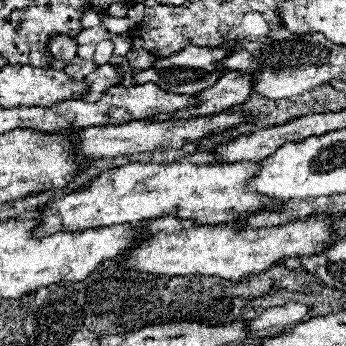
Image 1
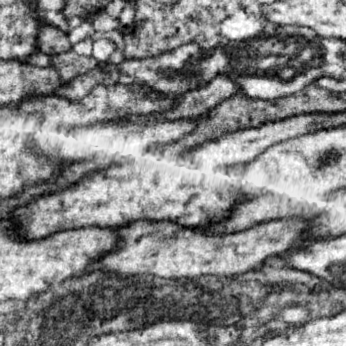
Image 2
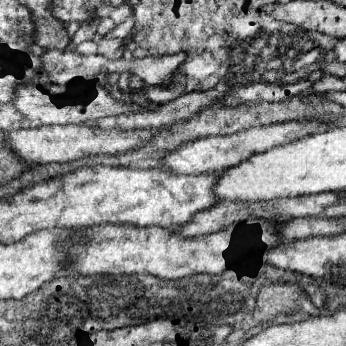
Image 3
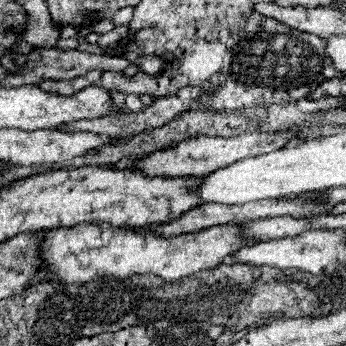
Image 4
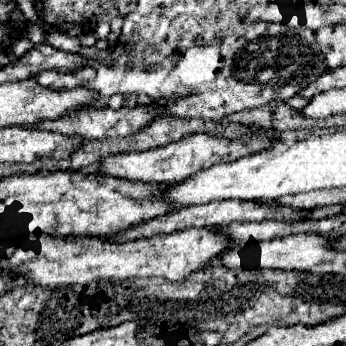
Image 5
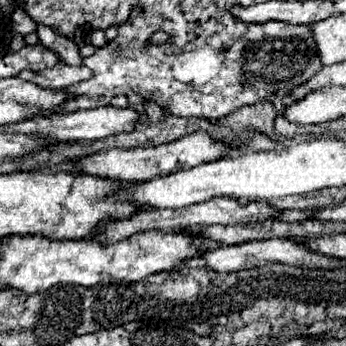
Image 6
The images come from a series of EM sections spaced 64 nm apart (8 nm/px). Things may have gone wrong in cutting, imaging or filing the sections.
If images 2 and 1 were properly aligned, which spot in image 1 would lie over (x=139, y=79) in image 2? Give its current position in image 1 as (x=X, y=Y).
(x=143, y=80)

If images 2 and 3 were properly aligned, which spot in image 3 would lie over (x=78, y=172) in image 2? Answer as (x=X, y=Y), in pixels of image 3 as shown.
(x=74, y=171)

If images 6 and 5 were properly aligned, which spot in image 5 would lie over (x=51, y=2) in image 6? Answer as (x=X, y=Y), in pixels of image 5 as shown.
(x=53, y=1)

